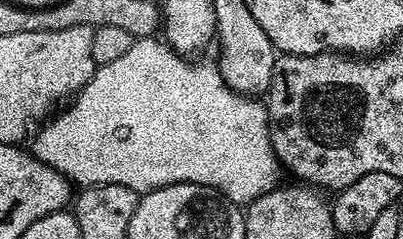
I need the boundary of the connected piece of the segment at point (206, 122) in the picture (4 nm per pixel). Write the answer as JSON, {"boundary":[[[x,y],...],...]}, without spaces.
{"boundary":[[[155,36],[133,40],[132,46],[124,55],[119,56],[112,63],[99,66],[96,74],[80,88],[80,92],[75,97],[71,98],[70,103],[65,104],[51,120],[41,124],[35,130],[34,136],[31,138],[31,141],[33,140],[32,146],[30,146],[32,156],[37,157],[42,163],[54,167],[54,171],[61,173],[67,181],[72,182],[73,186],[121,185],[122,187],[130,187],[137,195],[153,193],[155,189],[170,187],[178,183],[194,183],[210,187],[227,201],[233,201],[236,205],[247,207],[254,199],[258,199],[277,188],[278,182],[281,180],[279,177],[280,173],[282,174],[282,166],[270,143],[270,135],[268,134],[270,122],[265,102],[254,97],[243,97],[241,93],[235,93],[222,79],[219,64],[212,62],[211,65],[208,61],[189,59],[187,56],[174,52],[167,43],[161,43],[159,40],[156,42],[156,40]]]}

